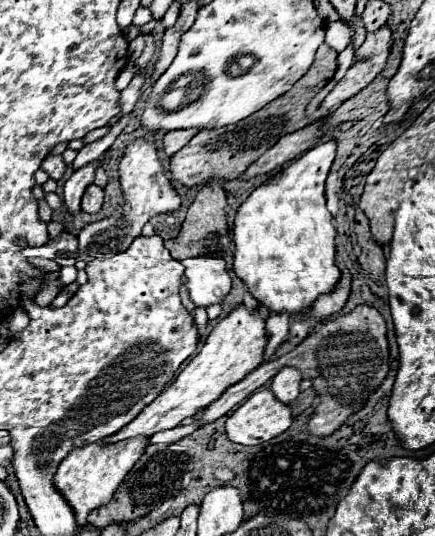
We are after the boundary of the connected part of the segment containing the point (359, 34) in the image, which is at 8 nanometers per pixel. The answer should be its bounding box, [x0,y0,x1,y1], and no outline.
[344,17,368,51]

